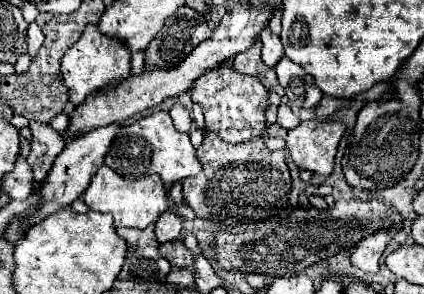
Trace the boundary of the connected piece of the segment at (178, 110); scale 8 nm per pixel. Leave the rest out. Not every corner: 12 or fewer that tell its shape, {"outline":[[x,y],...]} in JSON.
{"outline":[[175,104],[169,110],[173,126],[179,132],[189,132],[193,122],[189,112]]}

